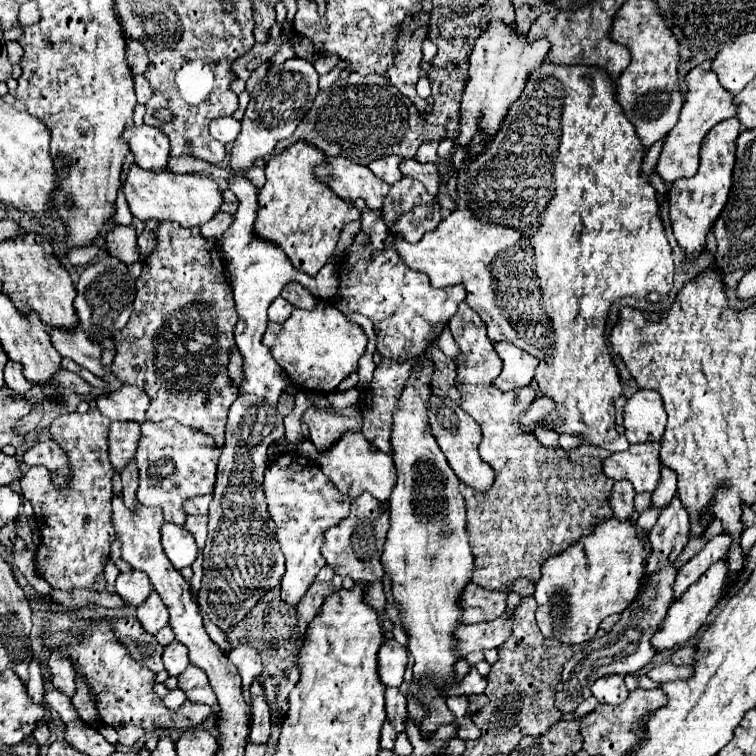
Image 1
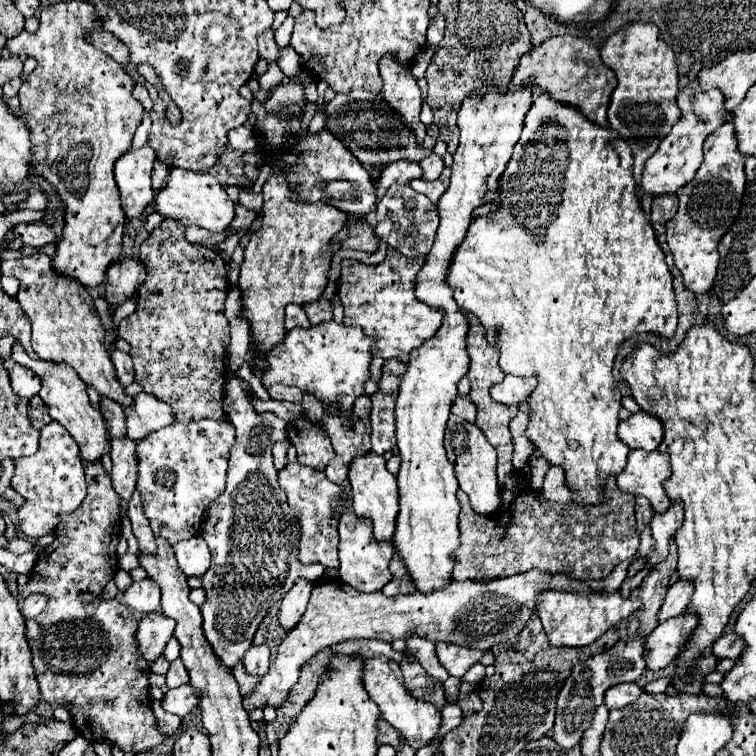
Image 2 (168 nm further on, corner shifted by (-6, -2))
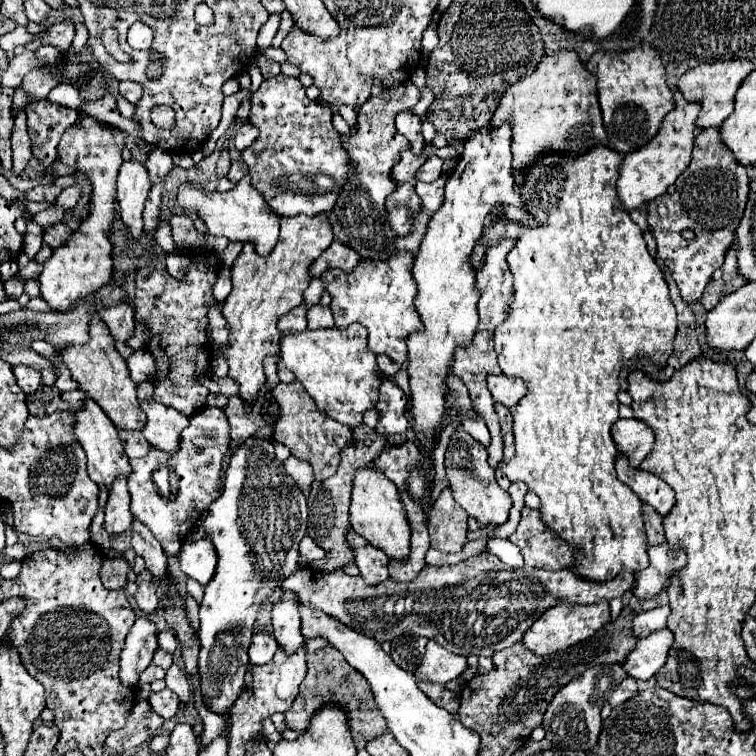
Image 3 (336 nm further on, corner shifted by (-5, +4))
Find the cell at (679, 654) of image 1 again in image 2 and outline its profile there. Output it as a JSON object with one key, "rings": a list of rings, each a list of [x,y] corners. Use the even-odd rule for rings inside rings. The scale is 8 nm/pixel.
{"rings":[[[732,626],[714,642],[714,654],[718,658],[738,658],[744,650],[744,640],[736,636]]]}

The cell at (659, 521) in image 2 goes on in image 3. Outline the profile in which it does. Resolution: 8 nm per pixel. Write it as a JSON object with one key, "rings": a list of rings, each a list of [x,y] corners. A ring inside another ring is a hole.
{"rings":[[[667,542],[659,544],[659,546],[651,546],[647,550],[649,554],[649,566],[645,570],[635,572],[635,596],[639,600],[649,600],[653,598],[667,582],[667,578],[679,570],[681,566],[685,566],[687,554],[683,550],[683,546],[679,546],[677,550],[671,550],[671,546]]]}

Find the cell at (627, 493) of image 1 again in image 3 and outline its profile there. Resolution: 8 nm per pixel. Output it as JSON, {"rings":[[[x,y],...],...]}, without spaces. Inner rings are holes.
{"rings":[[[643,504],[643,524],[645,524],[645,534],[647,534],[647,544],[655,546],[665,542],[663,536],[663,516],[659,512],[653,512],[653,508],[649,508],[649,504]]]}

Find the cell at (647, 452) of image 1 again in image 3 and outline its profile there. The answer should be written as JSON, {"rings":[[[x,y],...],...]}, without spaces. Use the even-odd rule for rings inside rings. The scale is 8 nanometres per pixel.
{"rings":[[[617,454],[615,458],[615,468],[619,480],[627,484],[641,498],[641,502],[651,504],[661,516],[665,516],[673,508],[675,494],[659,476],[641,472],[641,468],[629,468],[629,460],[625,460],[625,456],[621,454]]]}

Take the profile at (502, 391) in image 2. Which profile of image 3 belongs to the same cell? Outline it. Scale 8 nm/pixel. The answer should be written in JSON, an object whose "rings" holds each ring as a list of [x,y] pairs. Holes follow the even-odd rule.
{"rings":[[[505,374],[487,376],[487,386],[489,386],[489,392],[493,394],[493,400],[507,408],[513,408],[521,400],[521,396],[526,394],[524,382],[517,378],[509,378]]]}

